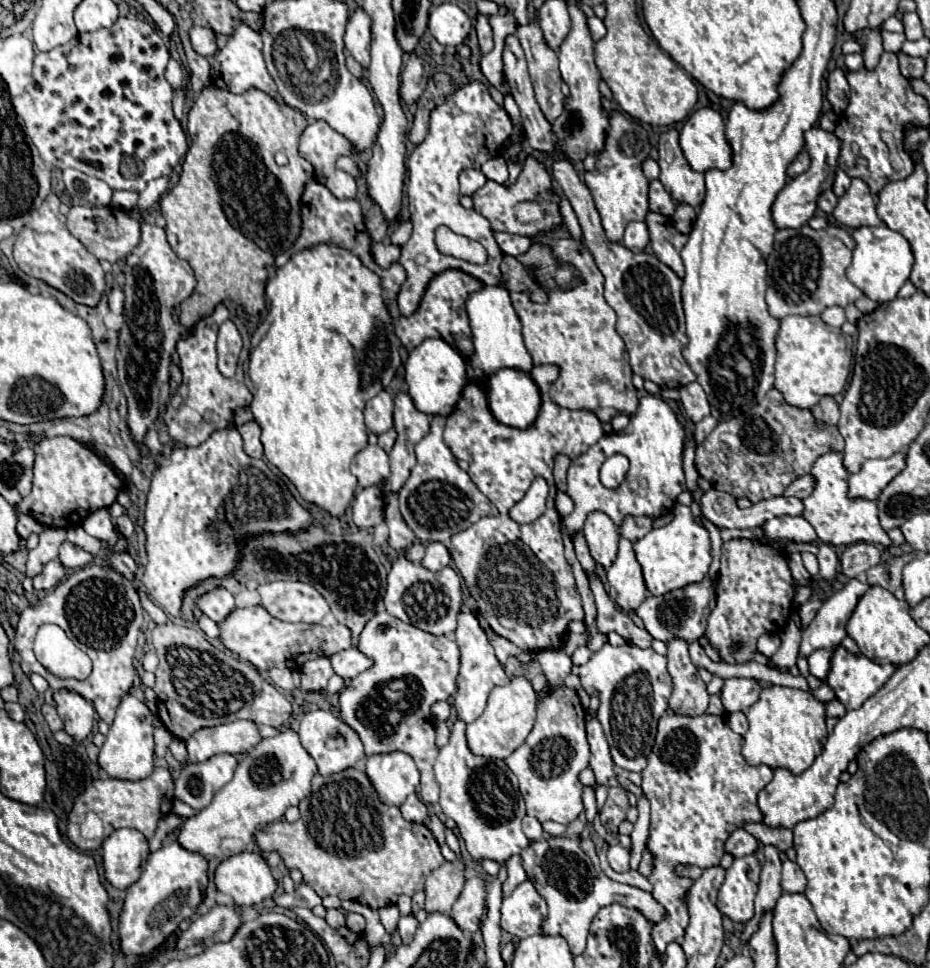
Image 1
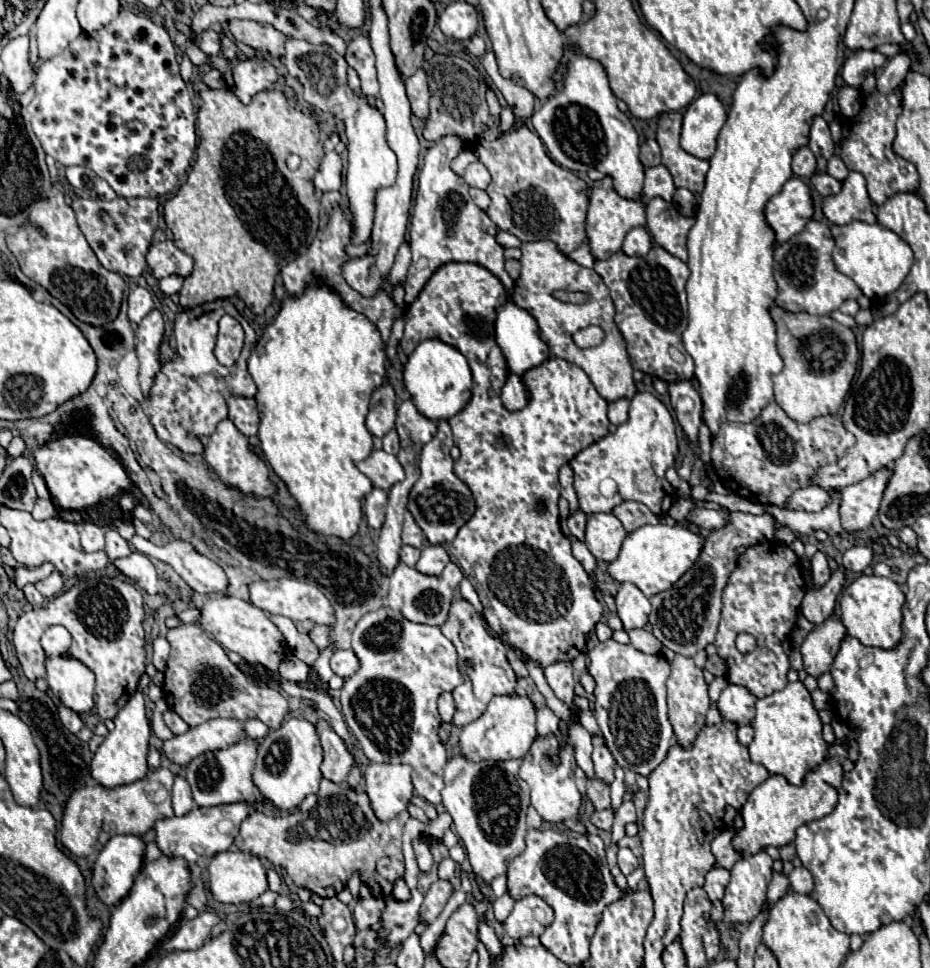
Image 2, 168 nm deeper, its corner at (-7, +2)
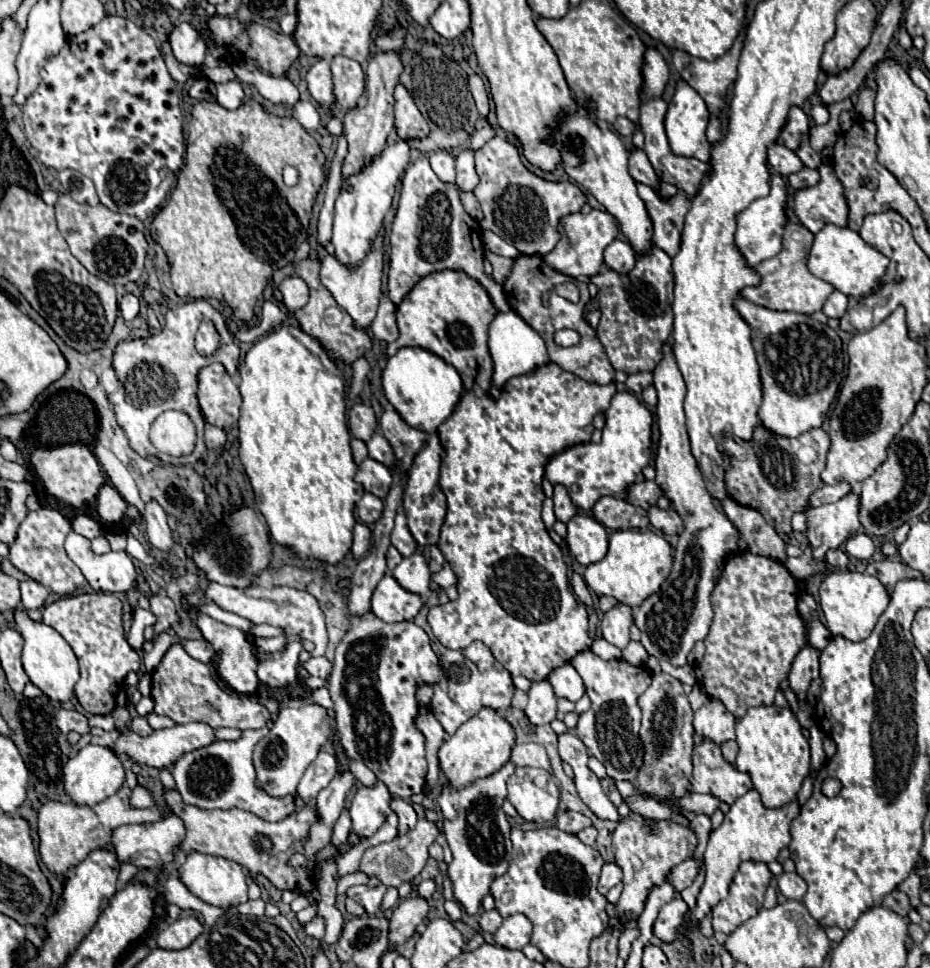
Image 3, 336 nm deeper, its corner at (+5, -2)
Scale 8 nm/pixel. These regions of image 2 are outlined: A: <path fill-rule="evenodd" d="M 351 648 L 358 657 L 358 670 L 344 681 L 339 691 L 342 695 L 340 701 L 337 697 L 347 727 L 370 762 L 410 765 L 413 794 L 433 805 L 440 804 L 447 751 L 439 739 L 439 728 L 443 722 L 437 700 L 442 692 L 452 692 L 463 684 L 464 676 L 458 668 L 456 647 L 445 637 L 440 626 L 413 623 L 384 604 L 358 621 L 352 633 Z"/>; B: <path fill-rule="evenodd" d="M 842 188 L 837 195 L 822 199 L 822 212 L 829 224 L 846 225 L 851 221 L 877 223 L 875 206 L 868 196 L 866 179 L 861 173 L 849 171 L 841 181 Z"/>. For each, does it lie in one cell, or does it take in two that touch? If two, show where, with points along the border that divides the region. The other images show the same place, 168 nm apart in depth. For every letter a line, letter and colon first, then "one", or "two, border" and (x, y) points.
A: one
B: one

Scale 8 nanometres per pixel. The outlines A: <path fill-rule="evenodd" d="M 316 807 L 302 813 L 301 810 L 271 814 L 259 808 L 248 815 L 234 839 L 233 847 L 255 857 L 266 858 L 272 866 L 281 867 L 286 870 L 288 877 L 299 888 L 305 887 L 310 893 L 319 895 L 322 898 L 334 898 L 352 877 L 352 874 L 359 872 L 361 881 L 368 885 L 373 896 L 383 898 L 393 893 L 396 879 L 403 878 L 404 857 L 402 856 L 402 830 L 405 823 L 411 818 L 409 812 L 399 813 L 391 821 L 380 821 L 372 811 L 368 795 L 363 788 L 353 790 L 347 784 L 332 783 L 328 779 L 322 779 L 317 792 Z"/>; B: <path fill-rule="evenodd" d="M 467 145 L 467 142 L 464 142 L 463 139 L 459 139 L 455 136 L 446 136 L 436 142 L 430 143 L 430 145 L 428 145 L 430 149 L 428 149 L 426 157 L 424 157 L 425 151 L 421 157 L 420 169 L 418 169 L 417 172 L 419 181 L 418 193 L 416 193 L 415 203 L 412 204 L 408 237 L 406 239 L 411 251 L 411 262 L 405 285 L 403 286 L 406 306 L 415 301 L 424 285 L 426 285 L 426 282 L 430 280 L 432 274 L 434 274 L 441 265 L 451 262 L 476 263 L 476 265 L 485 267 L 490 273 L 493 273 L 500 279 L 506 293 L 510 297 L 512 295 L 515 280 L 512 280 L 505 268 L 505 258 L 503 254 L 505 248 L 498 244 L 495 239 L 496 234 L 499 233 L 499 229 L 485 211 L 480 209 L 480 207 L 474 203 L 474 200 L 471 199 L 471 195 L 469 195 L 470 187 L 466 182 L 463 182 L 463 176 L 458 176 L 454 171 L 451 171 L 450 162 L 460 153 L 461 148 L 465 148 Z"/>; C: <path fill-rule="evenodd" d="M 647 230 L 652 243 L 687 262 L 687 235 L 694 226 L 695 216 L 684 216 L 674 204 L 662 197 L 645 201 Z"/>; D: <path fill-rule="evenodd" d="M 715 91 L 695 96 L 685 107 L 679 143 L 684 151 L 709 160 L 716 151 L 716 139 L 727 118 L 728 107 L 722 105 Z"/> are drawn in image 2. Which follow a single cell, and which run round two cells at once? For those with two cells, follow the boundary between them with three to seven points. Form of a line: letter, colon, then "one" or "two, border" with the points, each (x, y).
A: one
B: one
C: one
D: one

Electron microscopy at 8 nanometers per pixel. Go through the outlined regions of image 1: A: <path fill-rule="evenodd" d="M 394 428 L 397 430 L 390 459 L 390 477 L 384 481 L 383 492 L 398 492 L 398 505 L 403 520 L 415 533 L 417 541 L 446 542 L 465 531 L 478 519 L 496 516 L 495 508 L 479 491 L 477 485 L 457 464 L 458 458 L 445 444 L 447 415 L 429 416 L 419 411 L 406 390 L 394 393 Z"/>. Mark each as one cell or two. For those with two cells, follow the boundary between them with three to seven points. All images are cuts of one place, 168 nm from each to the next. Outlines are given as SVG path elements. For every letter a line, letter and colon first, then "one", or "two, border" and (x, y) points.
A: two, border (430, 416), (428, 431), (413, 448), (416, 462), (399, 491)

